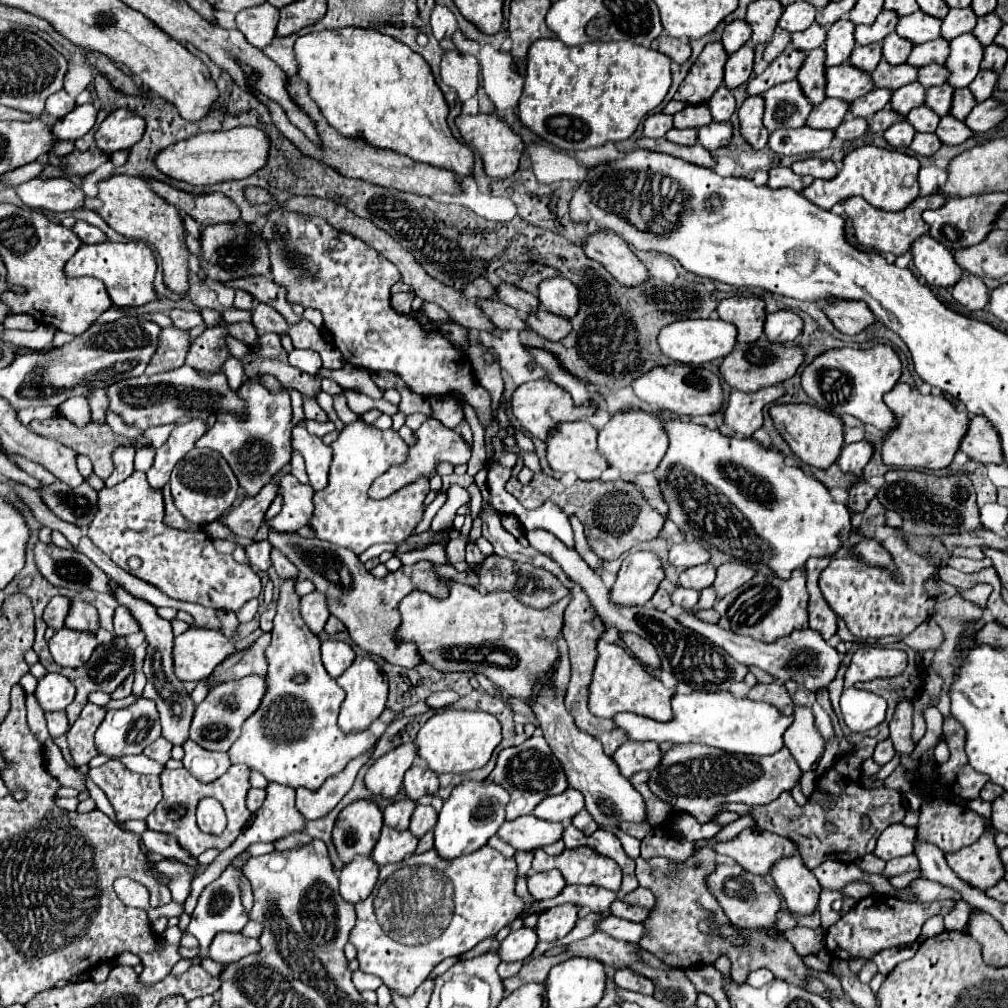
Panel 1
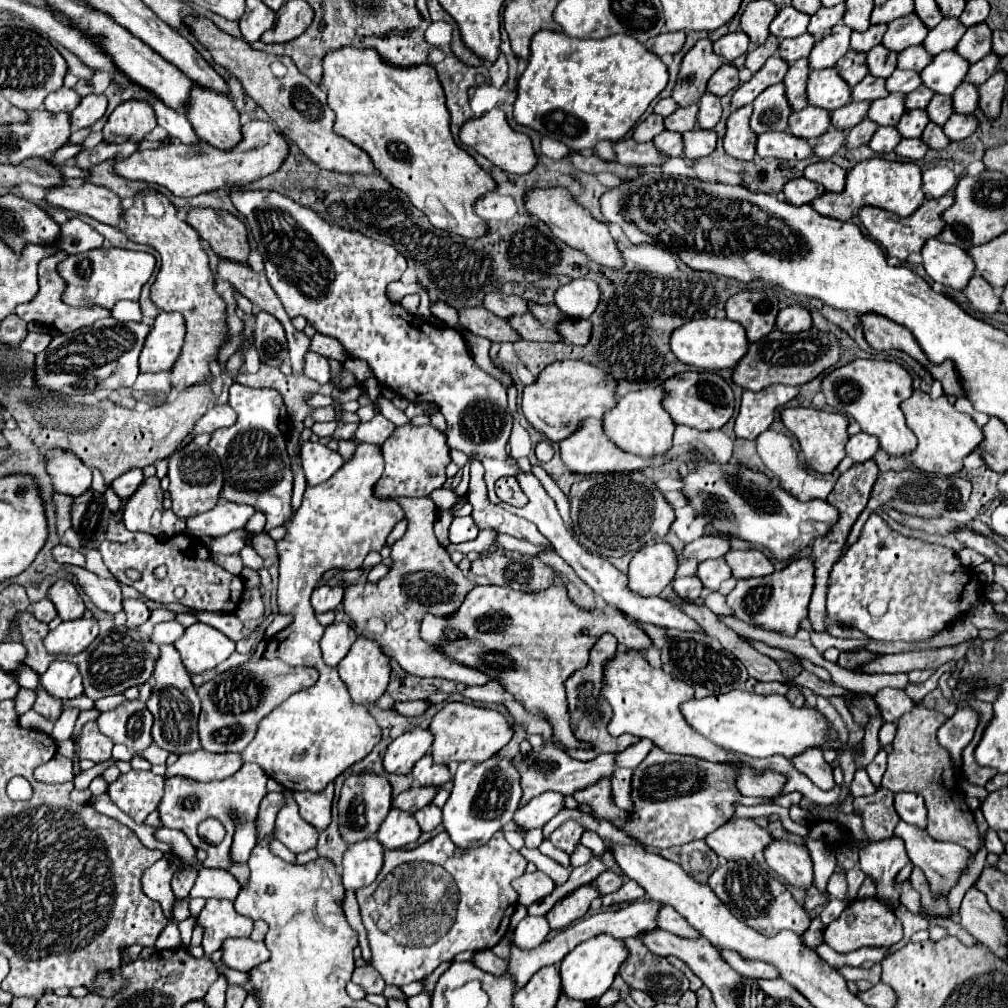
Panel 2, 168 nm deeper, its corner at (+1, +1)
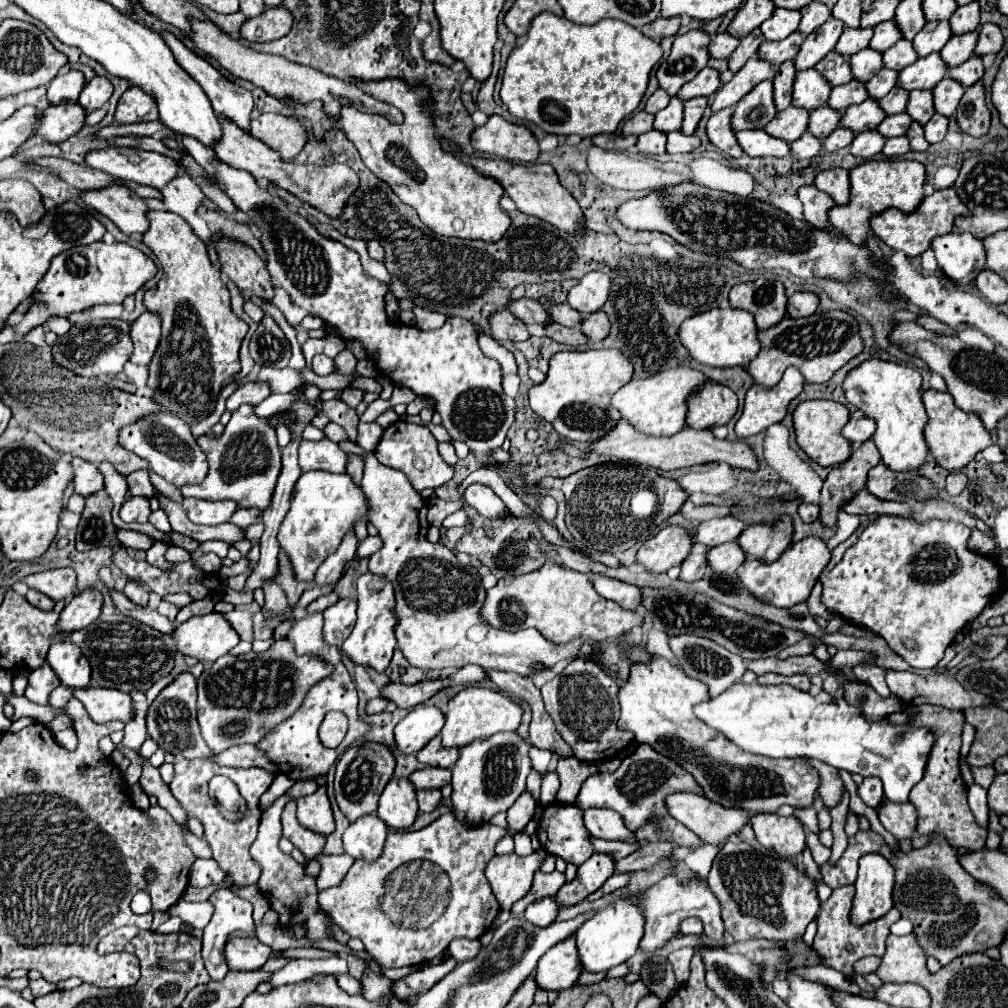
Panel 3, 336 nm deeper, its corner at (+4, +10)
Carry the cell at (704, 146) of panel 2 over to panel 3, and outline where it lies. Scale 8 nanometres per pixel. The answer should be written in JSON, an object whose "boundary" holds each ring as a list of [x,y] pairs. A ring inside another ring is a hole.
{"boundary":[[[669,132],[667,136],[667,154],[685,154],[699,148],[701,140],[697,136],[685,136],[681,132]]]}

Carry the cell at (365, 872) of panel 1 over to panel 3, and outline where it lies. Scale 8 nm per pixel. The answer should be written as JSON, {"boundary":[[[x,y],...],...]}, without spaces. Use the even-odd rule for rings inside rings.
{"boundary":[[[367,814],[349,824],[343,834],[343,846],[355,860],[373,862],[383,852],[385,836],[387,824],[377,814]]]}

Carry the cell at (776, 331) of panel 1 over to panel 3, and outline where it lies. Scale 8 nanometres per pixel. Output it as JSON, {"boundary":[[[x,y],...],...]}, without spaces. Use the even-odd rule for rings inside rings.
{"boundary":[[[795,292],[787,304],[787,316],[803,318],[811,316],[819,306],[819,296],[815,292]]]}

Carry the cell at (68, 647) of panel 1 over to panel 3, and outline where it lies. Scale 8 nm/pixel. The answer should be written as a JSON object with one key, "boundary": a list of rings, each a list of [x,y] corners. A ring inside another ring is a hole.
{"boundary":[[[97,588],[81,590],[63,608],[61,618],[57,622],[57,628],[61,632],[81,630],[99,618],[101,606],[103,606],[103,594]]]}

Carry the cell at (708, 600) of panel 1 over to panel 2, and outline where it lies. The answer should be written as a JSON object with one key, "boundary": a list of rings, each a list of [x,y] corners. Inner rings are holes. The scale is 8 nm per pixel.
{"boundary":[[[708,593],[706,597],[704,597],[704,605],[710,609],[710,611],[714,611],[716,615],[732,615],[732,611],[728,609],[728,605],[726,605],[726,601],[724,601],[724,597],[720,597],[720,593]]]}

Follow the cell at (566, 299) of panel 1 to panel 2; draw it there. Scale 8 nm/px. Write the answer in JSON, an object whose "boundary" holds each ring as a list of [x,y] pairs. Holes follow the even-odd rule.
{"boundary":[[[572,279],[566,285],[560,285],[554,293],[554,305],[562,315],[572,319],[588,319],[600,299],[600,289],[594,281]]]}

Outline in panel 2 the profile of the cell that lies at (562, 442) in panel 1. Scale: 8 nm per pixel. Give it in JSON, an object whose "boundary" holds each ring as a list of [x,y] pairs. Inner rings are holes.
{"boundary":[[[584,419],[570,437],[560,441],[560,459],[572,473],[580,473],[580,475],[612,473],[612,471],[638,471],[644,467],[654,467],[654,465],[664,463],[662,455],[656,459],[640,459],[640,457],[632,457],[630,453],[616,449],[616,445],[612,445],[612,441],[608,441],[608,437],[604,437],[600,419]]]}

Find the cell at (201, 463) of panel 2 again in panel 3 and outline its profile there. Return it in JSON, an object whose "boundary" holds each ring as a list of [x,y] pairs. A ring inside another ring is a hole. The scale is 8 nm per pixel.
{"boundary":[[[155,412],[149,416],[143,416],[141,420],[127,424],[119,430],[119,444],[137,454],[139,458],[147,460],[151,470],[159,476],[163,476],[167,482],[175,486],[185,486],[185,484],[199,484],[205,478],[207,464],[205,464],[205,454],[201,448],[197,448],[197,442],[191,436],[191,428],[187,424],[181,424],[177,416],[169,412]]]}

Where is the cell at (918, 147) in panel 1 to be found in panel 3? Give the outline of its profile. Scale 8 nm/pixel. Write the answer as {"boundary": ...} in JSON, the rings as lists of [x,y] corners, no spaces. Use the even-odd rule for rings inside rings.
{"boundary":[[[897,136],[893,140],[885,140],[885,146],[881,150],[881,154],[885,156],[903,156],[905,152],[909,152],[909,140],[905,136]]]}

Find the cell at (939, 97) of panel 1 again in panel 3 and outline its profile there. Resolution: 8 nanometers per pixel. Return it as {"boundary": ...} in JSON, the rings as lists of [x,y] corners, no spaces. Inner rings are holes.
{"boundary":[[[893,88],[893,92],[889,92],[887,96],[883,96],[879,100],[879,108],[891,116],[891,114],[899,114],[905,110],[905,100],[907,100],[907,92],[903,88]]]}

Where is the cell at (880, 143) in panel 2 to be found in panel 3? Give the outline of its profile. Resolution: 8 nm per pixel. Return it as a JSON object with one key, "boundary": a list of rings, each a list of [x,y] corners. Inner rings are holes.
{"boundary":[[[873,130],[873,132],[861,132],[861,136],[855,136],[855,140],[851,142],[849,152],[853,156],[861,156],[861,158],[869,160],[869,158],[873,158],[875,154],[881,152],[883,142],[885,142],[885,138],[877,136],[877,130]]]}

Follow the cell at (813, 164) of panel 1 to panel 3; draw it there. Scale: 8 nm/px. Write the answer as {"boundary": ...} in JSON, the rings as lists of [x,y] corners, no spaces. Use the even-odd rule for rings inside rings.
{"boundary":[[[843,168],[825,170],[815,178],[815,184],[821,192],[829,194],[837,204],[849,202],[849,172]]]}

